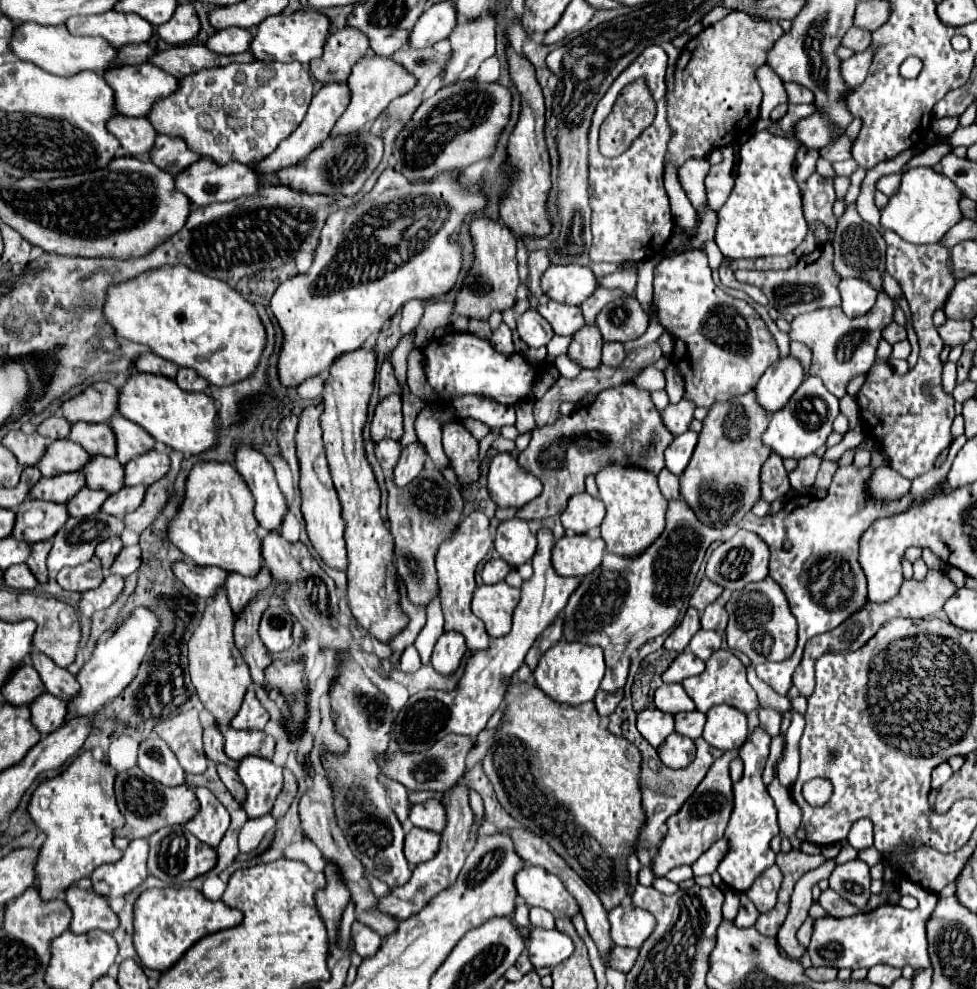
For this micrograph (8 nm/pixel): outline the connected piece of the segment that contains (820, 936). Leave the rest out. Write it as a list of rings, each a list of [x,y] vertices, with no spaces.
[[[910,883],[910,895],[918,899],[914,911],[902,909],[898,905],[880,905],[868,913],[858,913],[854,917],[824,917],[816,919],[812,941],[808,945],[808,955],[814,967],[874,967],[878,963],[890,967],[912,965],[914,969],[924,969],[930,965],[928,959],[928,941],[926,941],[926,923],[938,903],[938,899],[924,891],[922,887]]]

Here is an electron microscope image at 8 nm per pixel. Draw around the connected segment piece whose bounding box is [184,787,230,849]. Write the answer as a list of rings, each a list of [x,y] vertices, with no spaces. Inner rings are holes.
[[[198,787],[196,797],[200,801],[200,811],[184,827],[196,839],[200,839],[202,843],[206,843],[206,845],[216,849],[220,839],[224,837],[228,825],[230,825],[230,815],[228,815],[226,807],[208,789]]]

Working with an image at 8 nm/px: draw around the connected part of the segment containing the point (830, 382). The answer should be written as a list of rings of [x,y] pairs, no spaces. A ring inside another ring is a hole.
[[[878,293],[878,301],[872,311],[862,317],[848,319],[840,307],[818,309],[800,317],[794,317],[790,329],[791,341],[802,341],[812,351],[810,375],[822,379],[824,387],[838,399],[846,395],[846,385],[852,377],[866,373],[876,361],[876,347],[882,339],[882,329],[894,321],[894,299],[888,293]]]

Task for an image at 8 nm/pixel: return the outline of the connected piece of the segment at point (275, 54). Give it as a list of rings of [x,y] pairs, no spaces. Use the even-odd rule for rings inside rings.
[[[300,9],[294,13],[272,15],[258,25],[250,51],[260,61],[284,61],[284,63],[298,61],[306,65],[324,53],[328,31],[330,31],[330,19],[314,9]]]

